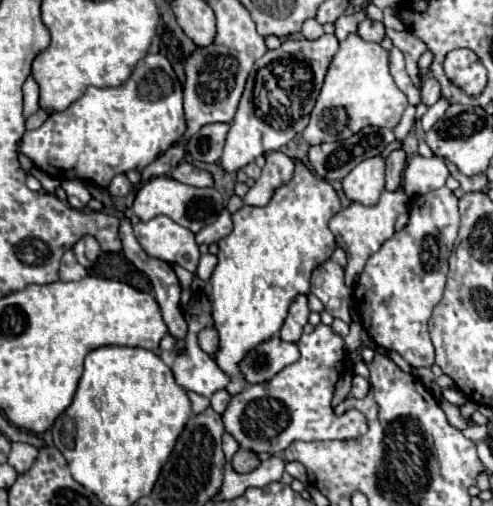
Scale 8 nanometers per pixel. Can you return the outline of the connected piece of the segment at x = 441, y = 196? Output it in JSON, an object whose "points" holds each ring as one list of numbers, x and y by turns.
{"points":[[439,188,413,198,409,204,407,226,369,258,357,286,353,288,355,304,361,312,361,322,367,334,377,342,377,346,399,352,411,368,431,366,435,362,427,322,435,304,443,296,447,258,451,256,443,226,457,218,457,198,449,188]]}

